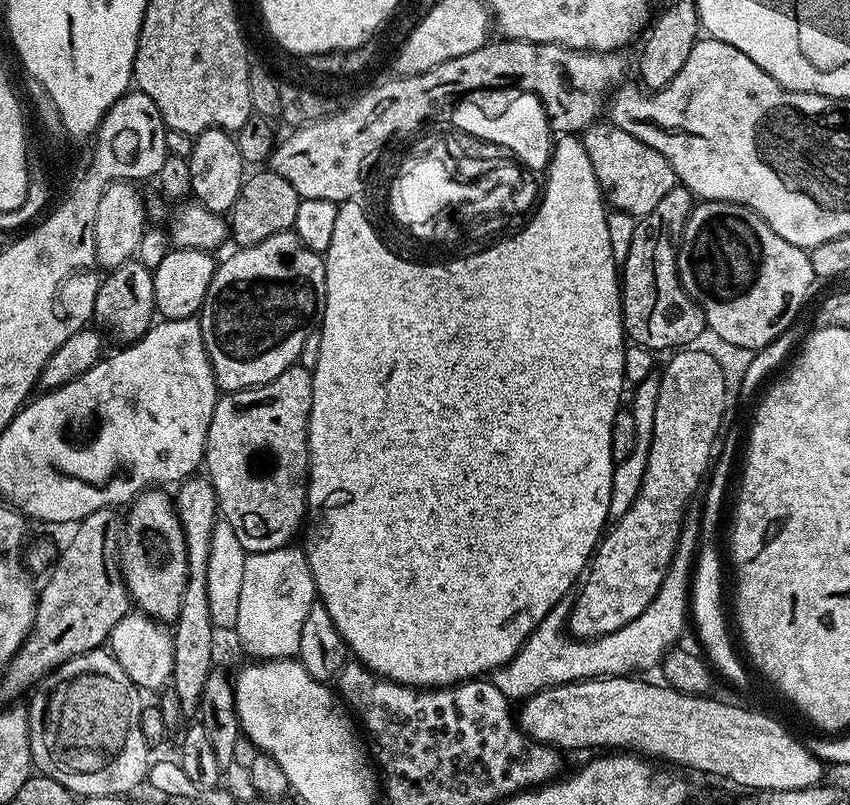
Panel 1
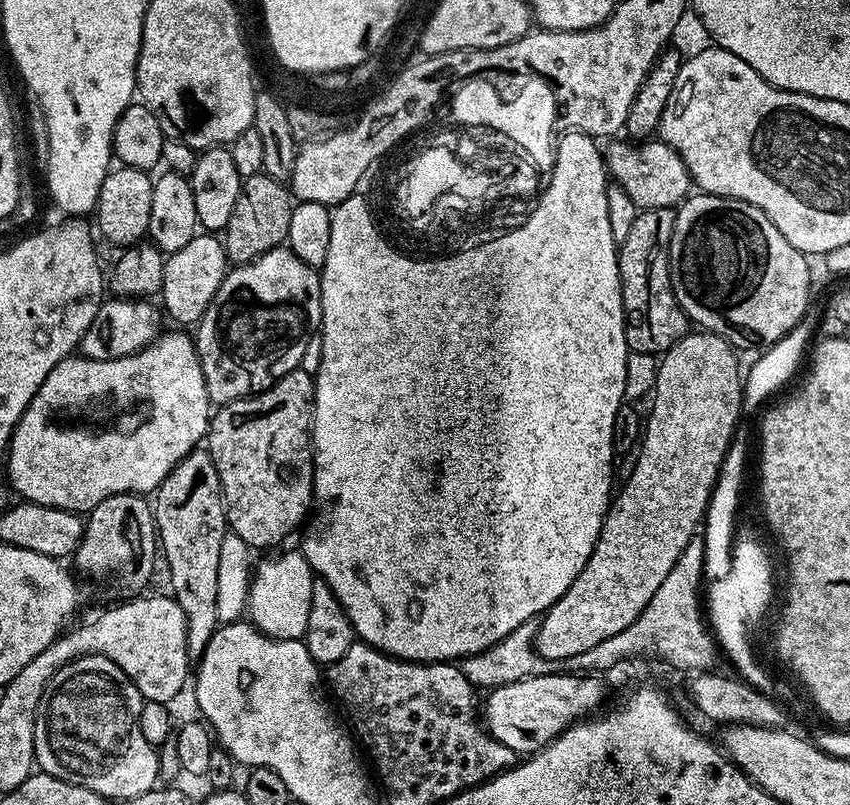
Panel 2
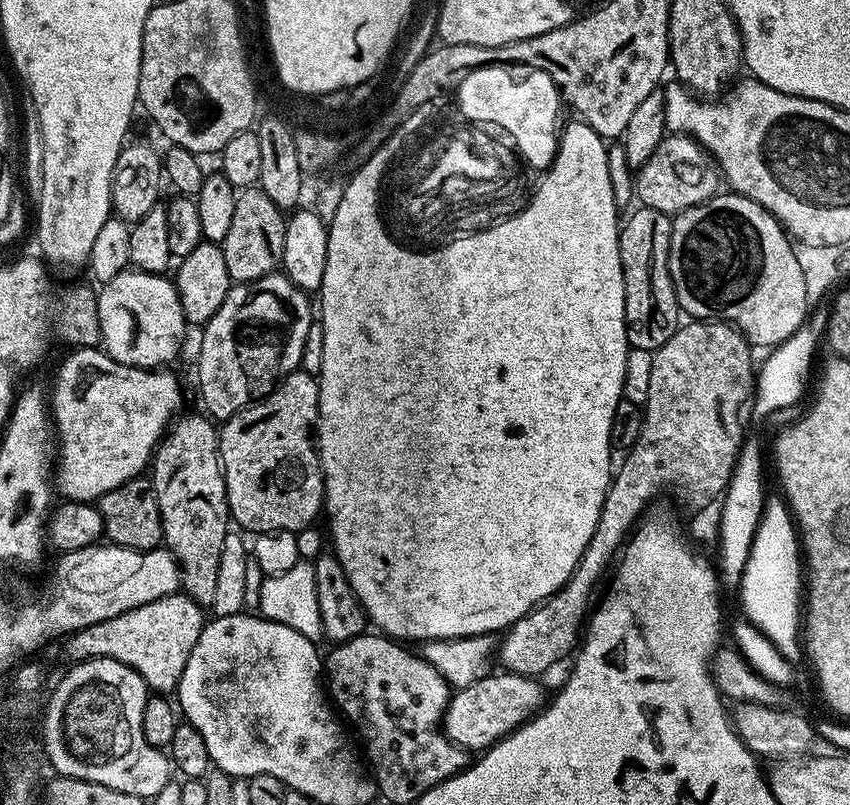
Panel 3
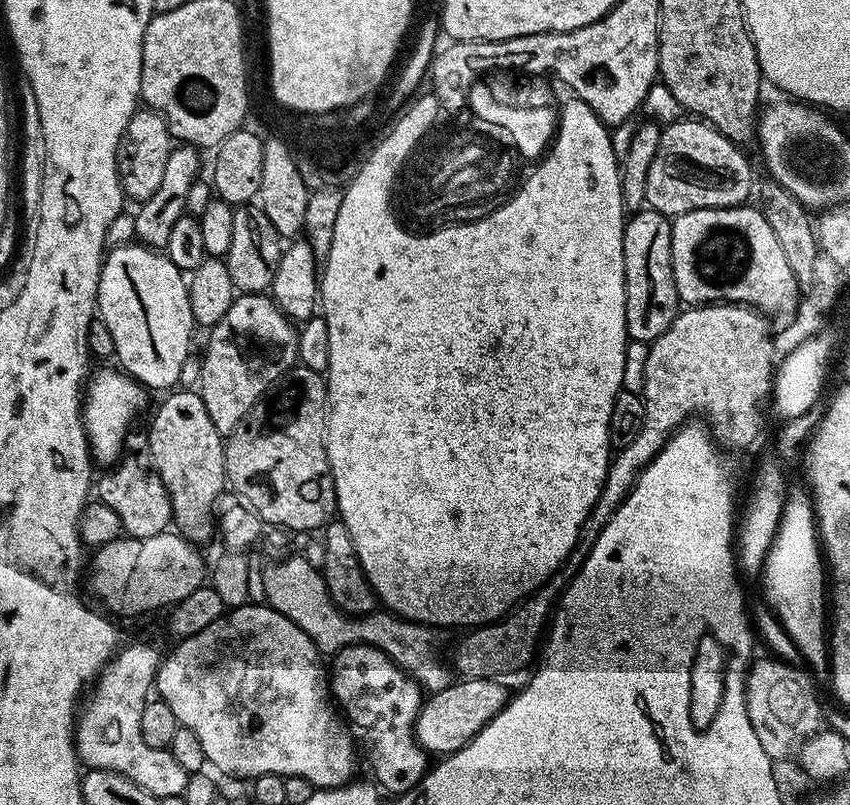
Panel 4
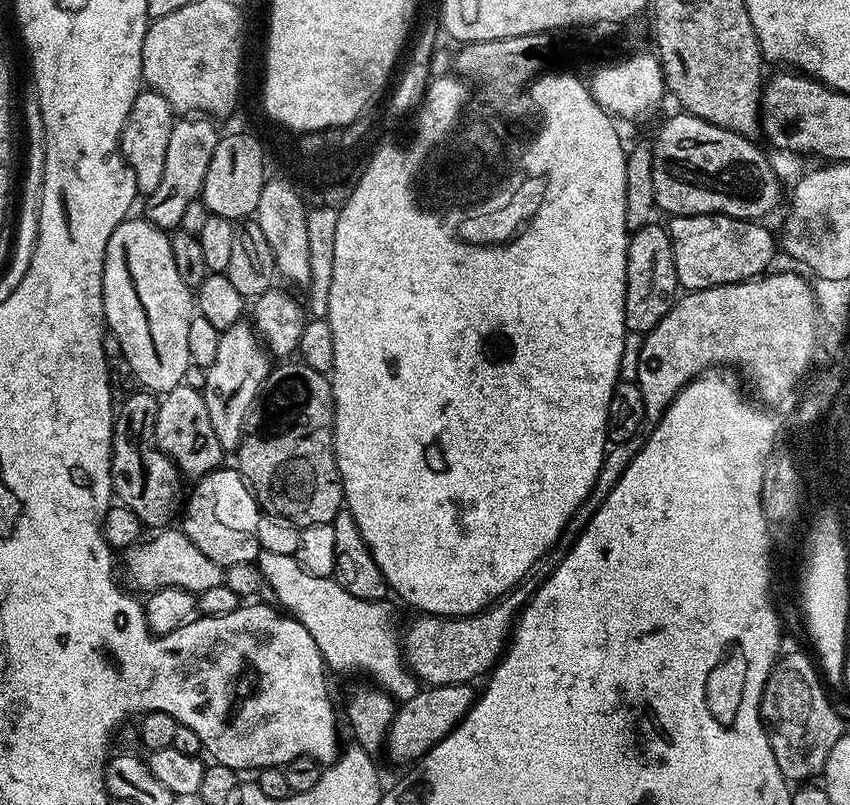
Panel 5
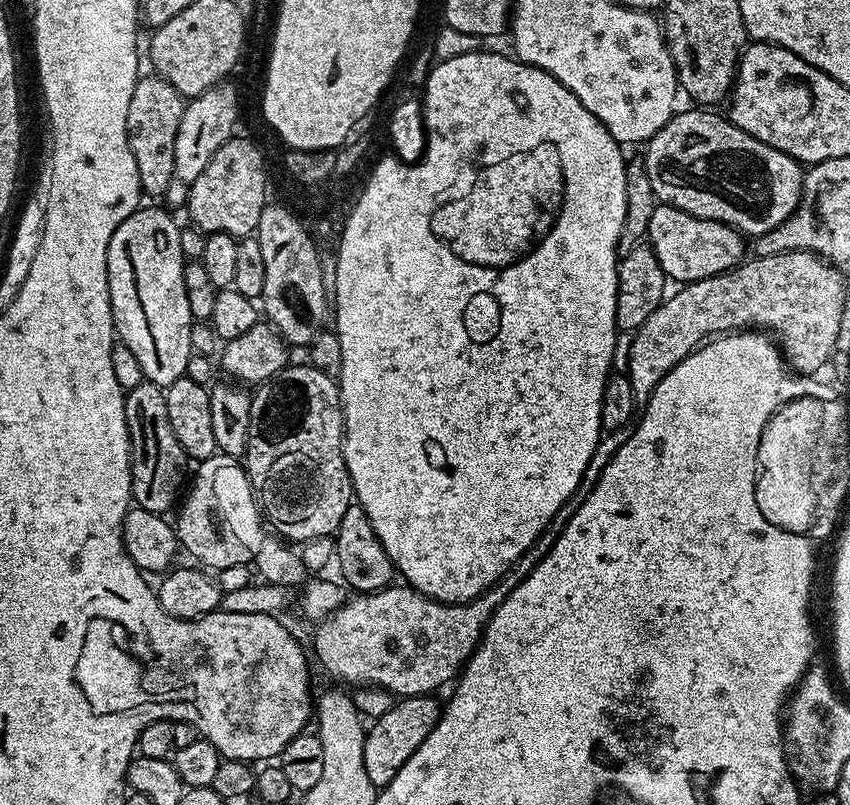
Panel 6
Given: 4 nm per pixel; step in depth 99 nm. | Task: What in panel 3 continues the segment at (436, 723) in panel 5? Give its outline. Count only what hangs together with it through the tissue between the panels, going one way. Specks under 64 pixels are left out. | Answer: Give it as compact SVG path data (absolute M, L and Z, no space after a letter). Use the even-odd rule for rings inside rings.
M496 670L486 678L451 693L444 712L443 732L458 747L480 754L508 736L527 720L531 720L546 703L544 688L539 679Z

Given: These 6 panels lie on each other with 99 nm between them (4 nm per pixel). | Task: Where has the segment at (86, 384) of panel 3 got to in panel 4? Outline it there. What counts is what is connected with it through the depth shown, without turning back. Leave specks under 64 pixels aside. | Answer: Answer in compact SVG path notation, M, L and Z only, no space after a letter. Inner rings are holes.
M113 368L93 371L84 393L84 428L88 431L88 447L92 450L93 461L103 466L111 466L120 459L126 448L129 431L135 425L132 423L147 406L149 396L143 384Z

